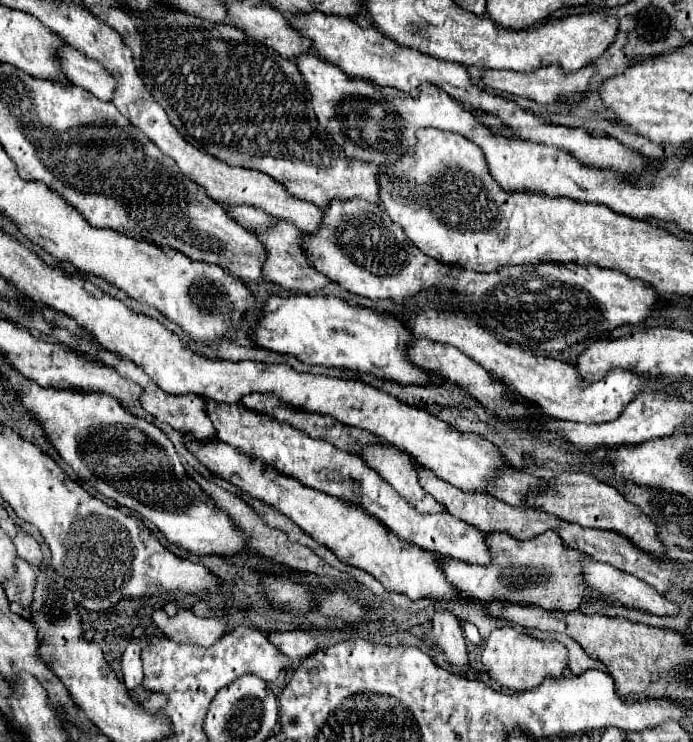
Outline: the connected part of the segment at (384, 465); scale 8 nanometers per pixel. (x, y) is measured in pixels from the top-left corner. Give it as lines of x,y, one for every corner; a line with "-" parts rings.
360,445
360,459
376,471
386,483
390,483
418,513
446,513
446,507
440,505
426,493
418,479
418,469
414,461
390,445

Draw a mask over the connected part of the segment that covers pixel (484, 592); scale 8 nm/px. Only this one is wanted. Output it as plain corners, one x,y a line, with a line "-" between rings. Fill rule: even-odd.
546,531
534,539
518,541
506,533
490,533
490,549
494,553
494,565
478,567
466,565
454,559
442,559
442,569
446,579
464,595
478,601
510,601
510,603
530,603
544,609
564,609
572,611
584,597
594,597
590,589
582,589
578,581
566,577
562,569
562,539
554,531

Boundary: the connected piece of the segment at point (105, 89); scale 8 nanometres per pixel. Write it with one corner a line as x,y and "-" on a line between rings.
70,45
62,49
62,69
74,81
74,85
82,85
98,99
110,101
110,93
114,91
110,75
100,65
94,65
94,61
86,61
86,57
82,57
82,53

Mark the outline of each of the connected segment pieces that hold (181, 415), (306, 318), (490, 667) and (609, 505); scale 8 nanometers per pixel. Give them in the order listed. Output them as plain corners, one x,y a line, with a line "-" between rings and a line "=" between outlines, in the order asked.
150,379
142,385
142,407
158,421
168,423
176,431
190,433
196,441
210,443
216,439
216,429
204,409
202,397
174,397
164,393
=
270,297
264,305
264,317
254,327
254,339
260,347
276,353
290,353
302,363
372,373
378,379
396,381
400,385
460,391
460,387
448,385
448,381
444,377
438,377
438,373
430,373
408,359
406,345
410,345
410,341
414,341
416,337
412,329
402,323
402,319
390,313
352,307
338,297
=
504,625
500,629
494,629
490,637
486,639
484,651
482,651
482,663
486,673
492,681
496,681
500,687
510,691
526,691
536,687
546,675
560,677
568,661
568,653
562,643
558,641
542,641
536,637
530,637
526,633
518,633
512,625
=
566,473
566,477
556,477
554,481
548,483
546,493
530,495
528,503
550,515
556,515
564,521
578,523
582,527
598,527
598,529
622,533
624,537
630,537
630,541
638,541
638,545
642,545
642,549
650,549
650,553
664,555
664,547
658,539
656,525
642,513
642,509
638,505
628,503
614,487
600,483
590,475

